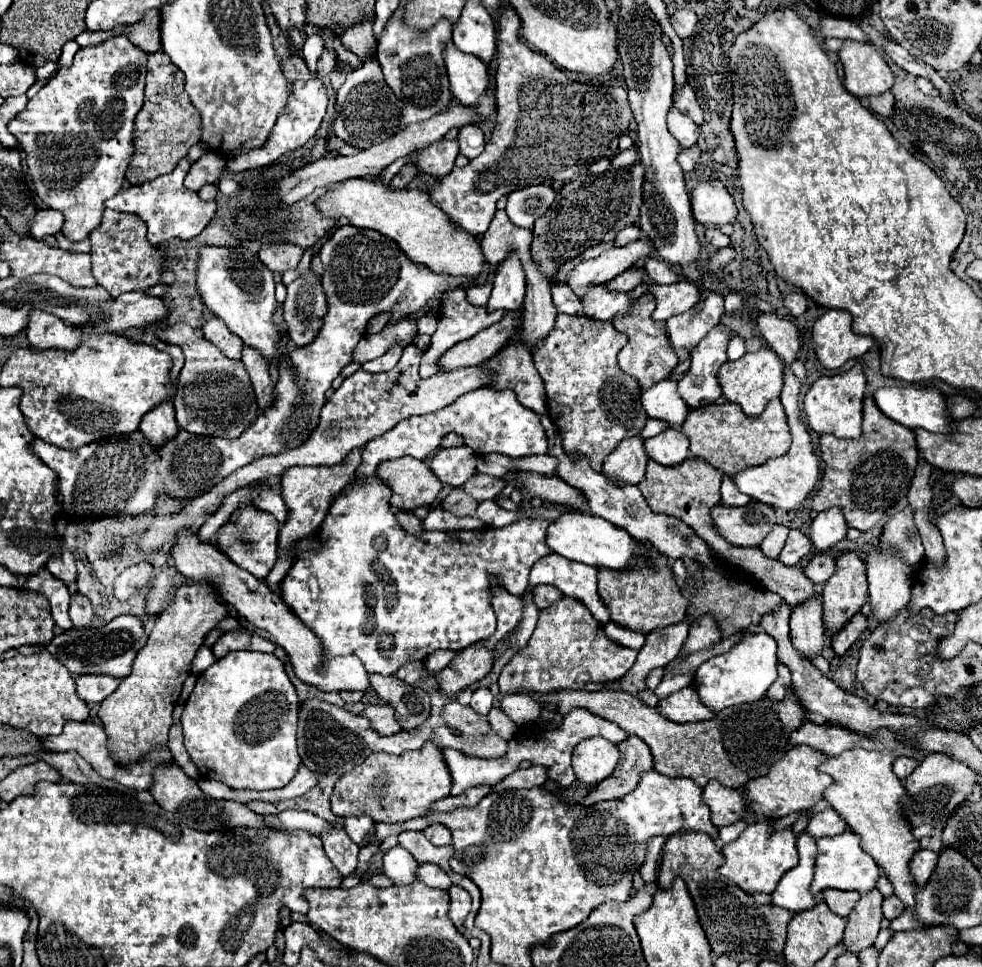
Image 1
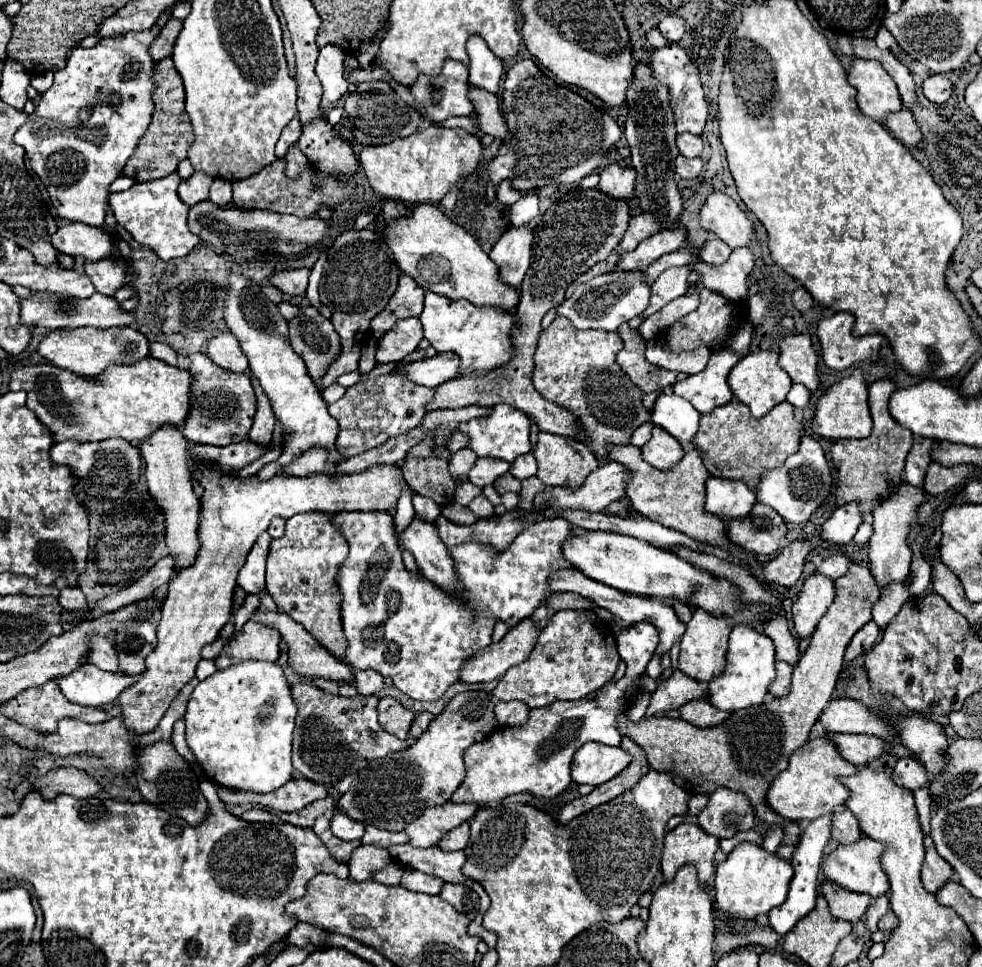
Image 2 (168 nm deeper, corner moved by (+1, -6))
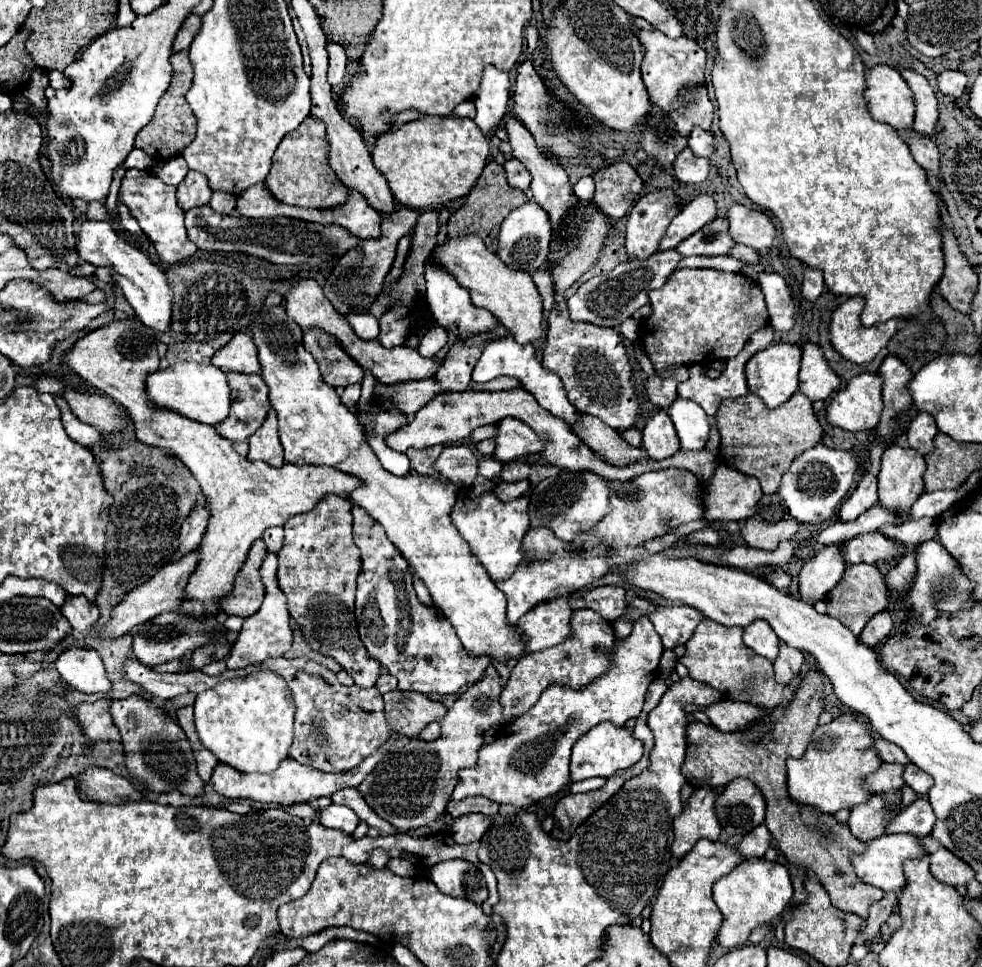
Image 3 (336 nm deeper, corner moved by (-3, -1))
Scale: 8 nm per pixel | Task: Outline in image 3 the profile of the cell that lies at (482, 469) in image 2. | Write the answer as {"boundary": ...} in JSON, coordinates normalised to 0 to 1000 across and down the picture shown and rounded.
{"boundary":[[[454,461],[440,482],[464,503],[466,498],[473,503],[481,503],[483,494],[487,492],[485,478],[487,472],[477,461]]]}

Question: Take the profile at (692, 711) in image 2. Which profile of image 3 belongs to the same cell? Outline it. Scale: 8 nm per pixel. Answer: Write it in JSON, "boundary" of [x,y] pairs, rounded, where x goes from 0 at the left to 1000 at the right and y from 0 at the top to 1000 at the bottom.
{"boundary":[[[727,726],[719,734],[719,740],[725,745],[725,749],[735,755],[735,757],[749,757],[749,755],[760,755],[766,747],[778,743],[782,738],[780,734],[760,728],[760,726]]]}

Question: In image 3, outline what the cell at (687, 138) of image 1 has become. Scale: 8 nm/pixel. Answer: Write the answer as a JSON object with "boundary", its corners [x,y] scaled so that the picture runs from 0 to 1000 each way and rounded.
{"boundary":[[[707,132],[701,143],[701,151],[709,161],[723,163],[727,159],[727,141],[715,132]]]}

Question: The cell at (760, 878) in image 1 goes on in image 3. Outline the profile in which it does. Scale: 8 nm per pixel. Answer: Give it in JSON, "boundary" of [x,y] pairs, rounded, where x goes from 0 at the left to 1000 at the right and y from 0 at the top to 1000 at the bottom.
{"boundary":[[[758,889],[752,898],[747,898],[727,914],[727,933],[737,947],[729,974],[739,982],[756,978],[766,962],[776,956],[786,956],[788,949],[792,949],[800,941],[804,931],[807,910],[800,896],[782,889]]]}

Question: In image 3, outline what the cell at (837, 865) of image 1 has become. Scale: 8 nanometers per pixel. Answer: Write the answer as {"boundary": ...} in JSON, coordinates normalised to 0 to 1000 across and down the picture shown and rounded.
{"boundary":[[[900,862],[896,867],[892,867],[892,869],[886,869],[882,873],[882,881],[868,887],[870,902],[874,904],[874,908],[878,912],[888,914],[892,918],[898,918],[900,922],[921,918],[923,916],[923,906],[921,906],[919,893],[921,893],[921,889],[939,887],[941,883],[945,883],[943,867],[947,867],[947,865],[939,867],[939,865],[933,865],[933,862]]]}

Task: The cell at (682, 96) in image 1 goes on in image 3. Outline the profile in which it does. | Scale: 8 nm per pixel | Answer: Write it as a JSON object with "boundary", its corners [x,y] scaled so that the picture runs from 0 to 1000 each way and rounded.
{"boundary":[[[650,31],[648,37],[656,48],[654,83],[660,91],[662,103],[668,110],[672,110],[678,120],[682,120],[692,141],[701,143],[707,130],[713,130],[715,134],[723,134],[727,110],[721,103],[721,95],[717,89],[719,54],[699,37],[682,41],[670,31]]]}

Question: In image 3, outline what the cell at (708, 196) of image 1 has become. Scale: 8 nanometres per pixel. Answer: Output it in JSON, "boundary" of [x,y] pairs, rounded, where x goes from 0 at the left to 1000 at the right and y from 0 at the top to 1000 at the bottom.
{"boundary":[[[745,211],[741,217],[741,230],[743,244],[747,244],[749,252],[766,254],[776,263],[786,256],[790,236],[782,221],[756,211]]]}

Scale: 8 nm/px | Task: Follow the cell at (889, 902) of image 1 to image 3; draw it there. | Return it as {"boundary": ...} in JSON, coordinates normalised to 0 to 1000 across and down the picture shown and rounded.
{"boundary":[[[910,943],[910,945],[906,945],[906,949],[898,956],[898,962],[896,962],[896,964],[898,964],[900,970],[904,970],[904,968],[906,968],[908,964],[912,964],[914,960],[916,960],[916,945]]]}

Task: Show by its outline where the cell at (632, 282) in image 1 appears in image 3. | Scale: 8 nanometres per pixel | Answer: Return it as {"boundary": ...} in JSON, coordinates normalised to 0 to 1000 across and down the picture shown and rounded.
{"boundary":[[[729,225],[727,230],[713,236],[707,244],[699,246],[688,254],[695,265],[729,265],[729,263],[743,263],[747,256],[747,248],[741,240],[741,228]]]}

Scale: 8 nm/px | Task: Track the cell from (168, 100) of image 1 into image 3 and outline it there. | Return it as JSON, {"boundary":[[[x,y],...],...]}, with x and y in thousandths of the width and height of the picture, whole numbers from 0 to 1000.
{"boundary":[[[191,54],[175,56],[173,64],[175,64],[175,70],[177,70],[175,87],[167,95],[167,99],[163,101],[163,105],[159,110],[159,116],[157,116],[157,122],[151,126],[151,130],[145,137],[141,137],[141,143],[138,143],[138,153],[153,159],[159,168],[169,168],[177,161],[183,161],[185,155],[200,141],[200,122],[193,114],[193,108],[187,101],[189,91],[193,91],[193,87],[196,87],[196,66],[193,66],[193,60],[191,60]]]}

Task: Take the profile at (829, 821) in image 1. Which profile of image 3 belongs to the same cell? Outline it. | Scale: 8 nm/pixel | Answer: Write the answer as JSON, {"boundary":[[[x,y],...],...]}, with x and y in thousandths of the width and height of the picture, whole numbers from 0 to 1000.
{"boundary":[[[890,821],[882,831],[868,836],[864,854],[874,869],[886,871],[886,869],[890,869],[902,860],[904,852],[908,850],[908,846],[912,842],[914,840],[904,838],[902,827],[896,821]]]}

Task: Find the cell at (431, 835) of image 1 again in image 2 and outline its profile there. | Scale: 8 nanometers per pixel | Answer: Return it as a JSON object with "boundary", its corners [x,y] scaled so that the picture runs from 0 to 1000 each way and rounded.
{"boundary":[[[470,851],[468,855],[456,859],[448,870],[446,870],[446,876],[450,880],[466,880],[466,878],[473,878],[475,872],[477,872],[477,851]]]}

